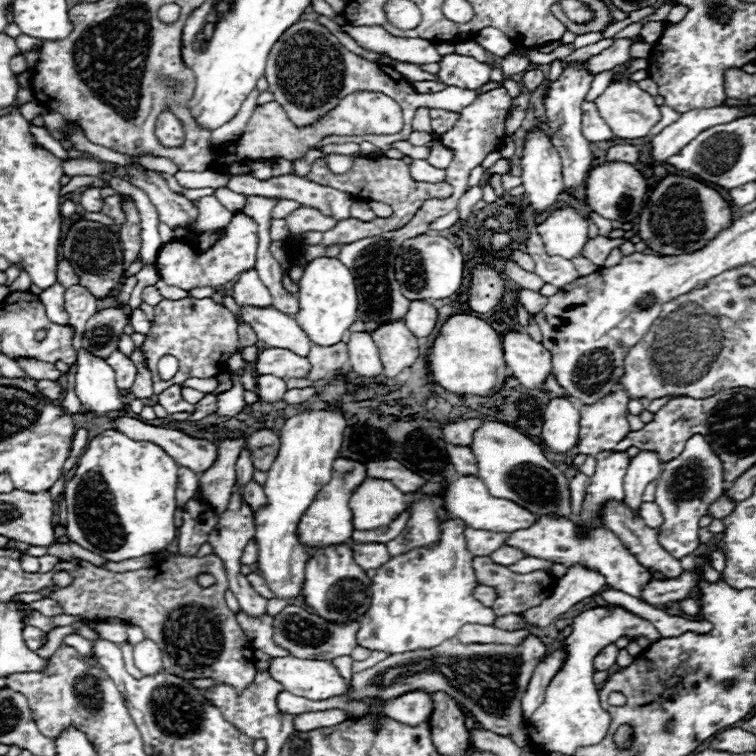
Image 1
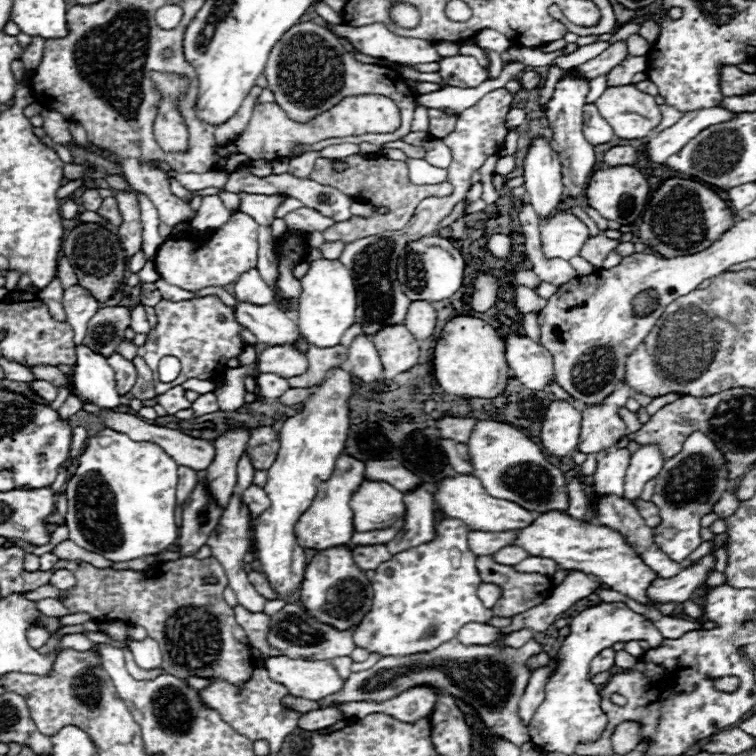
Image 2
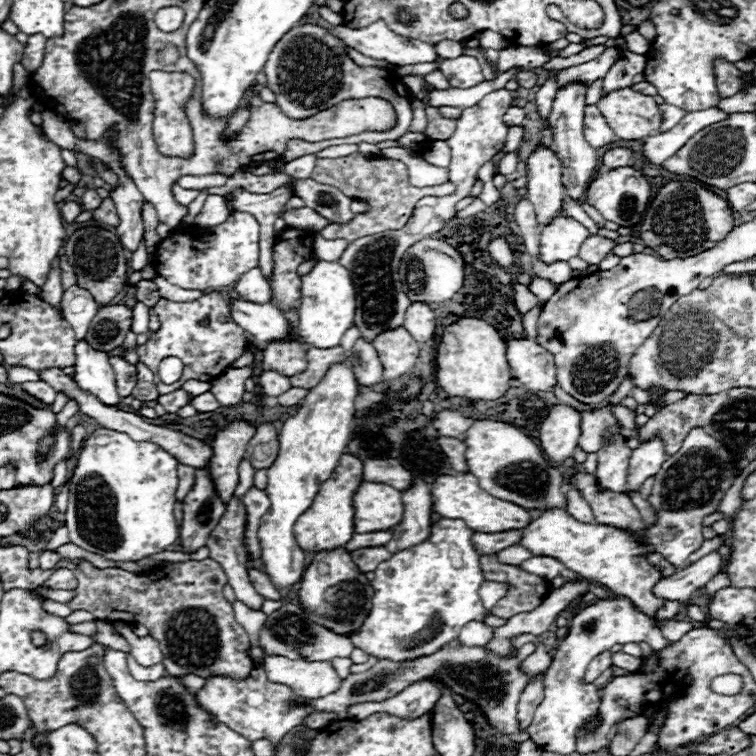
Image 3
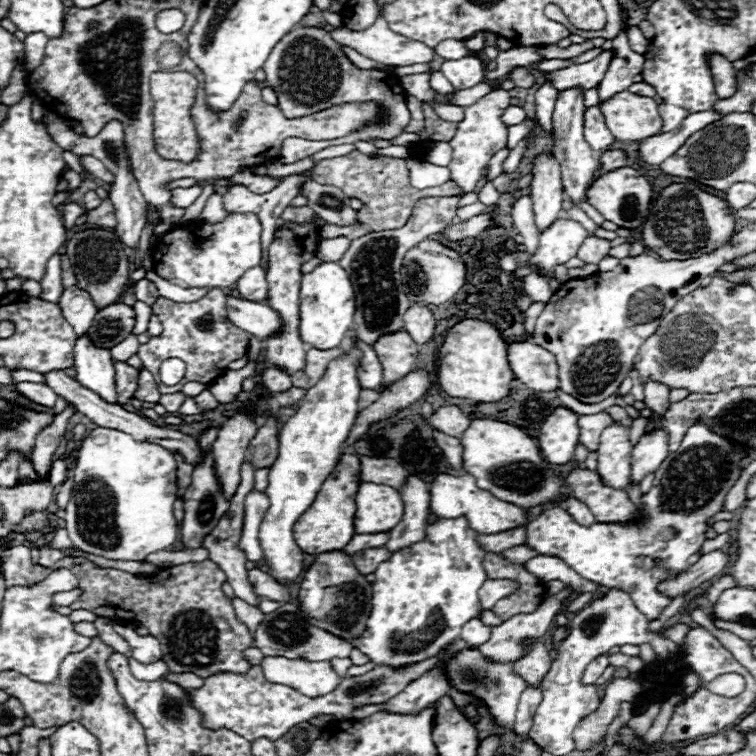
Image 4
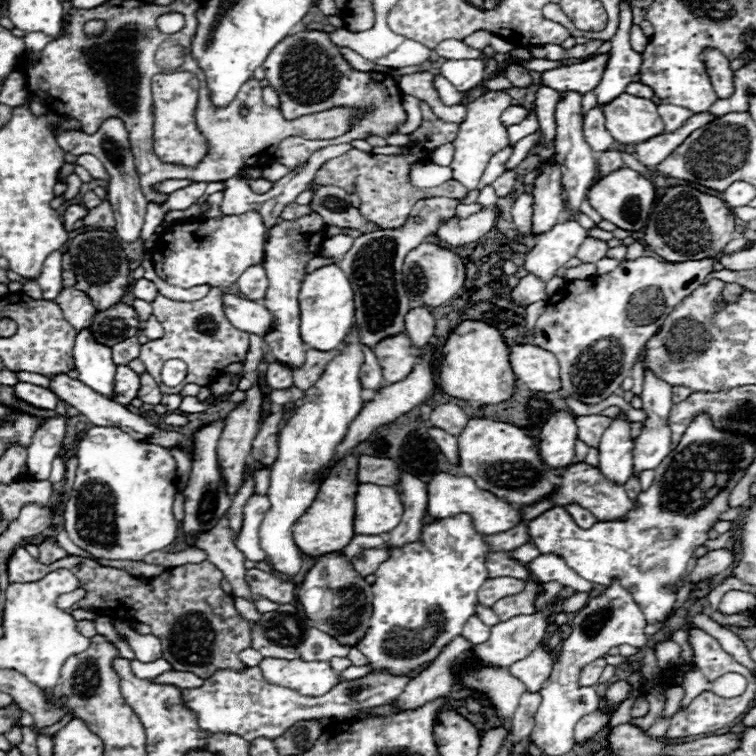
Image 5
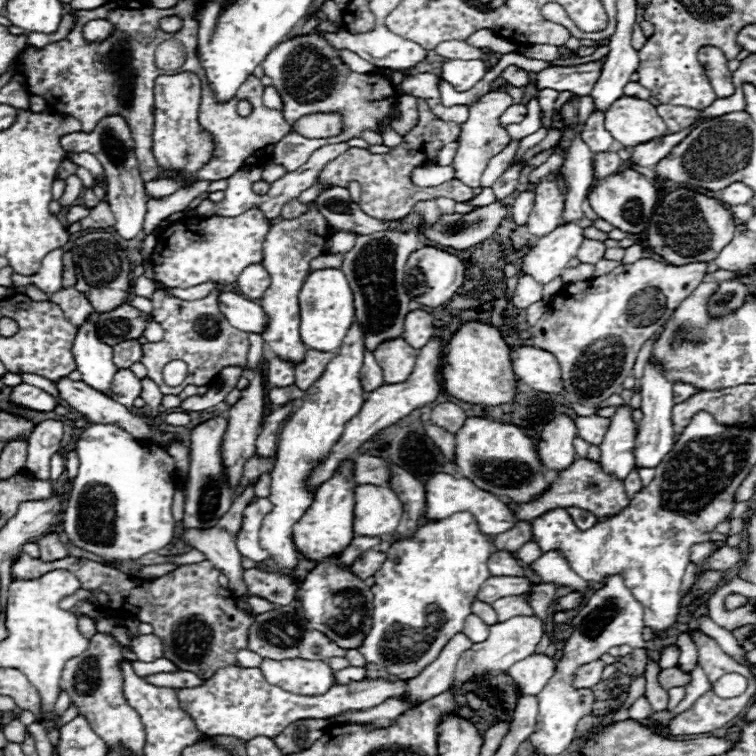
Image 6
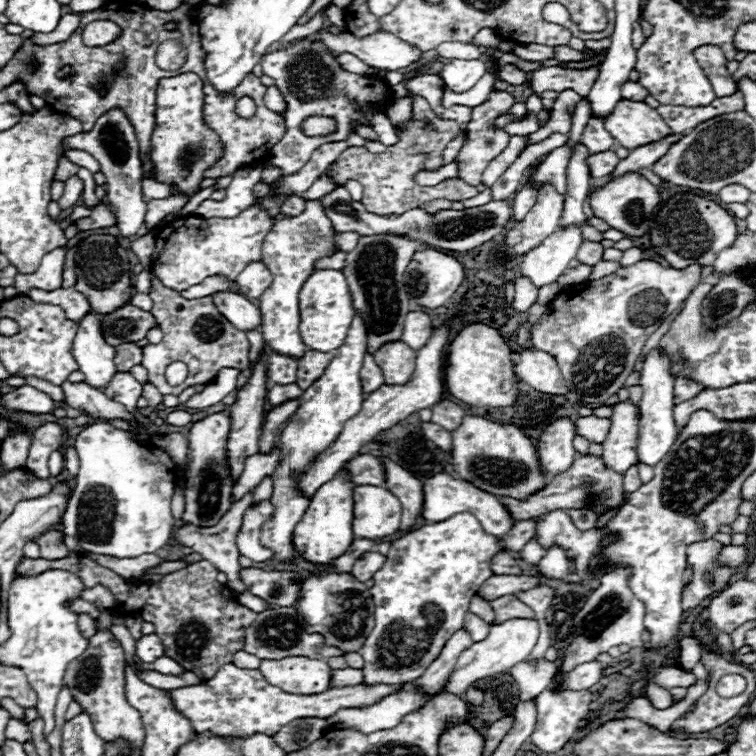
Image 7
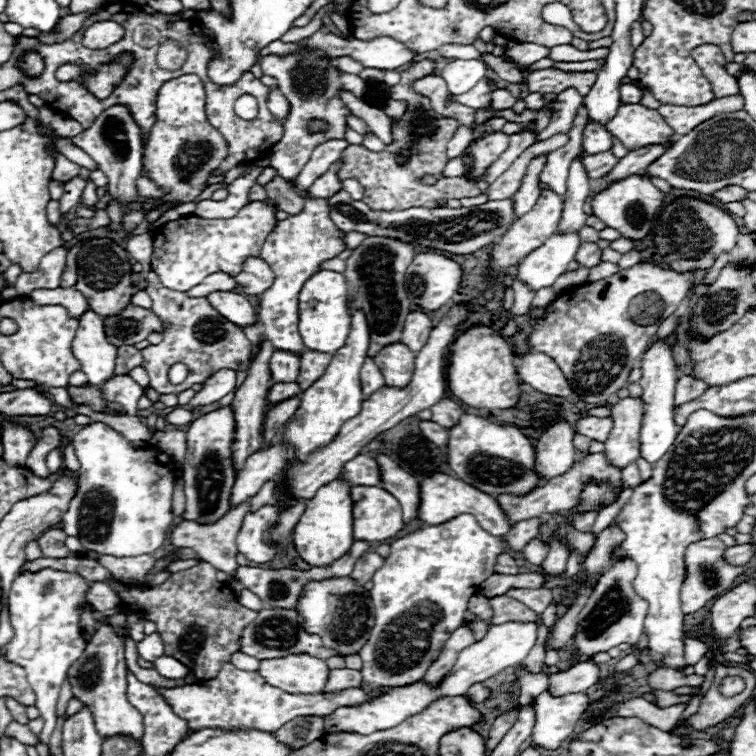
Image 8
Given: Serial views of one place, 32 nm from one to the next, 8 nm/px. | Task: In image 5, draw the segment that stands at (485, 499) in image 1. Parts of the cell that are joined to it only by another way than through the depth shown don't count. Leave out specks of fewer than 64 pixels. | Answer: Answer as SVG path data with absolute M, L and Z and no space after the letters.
M444 472L436 474L428 482L428 516L438 520L438 518L450 518L460 512L468 512L472 516L476 530L480 534L500 534L522 522L520 512L512 504L498 500L486 490L480 490L468 476L452 476Z

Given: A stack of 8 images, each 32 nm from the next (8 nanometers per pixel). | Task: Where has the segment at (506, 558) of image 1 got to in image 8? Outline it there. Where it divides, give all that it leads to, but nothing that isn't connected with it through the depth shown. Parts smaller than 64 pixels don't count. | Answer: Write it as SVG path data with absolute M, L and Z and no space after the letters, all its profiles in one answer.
M536 538L536 540L532 540L532 544L526 544L522 554L530 564L540 566L548 556L548 544L544 544L540 538Z

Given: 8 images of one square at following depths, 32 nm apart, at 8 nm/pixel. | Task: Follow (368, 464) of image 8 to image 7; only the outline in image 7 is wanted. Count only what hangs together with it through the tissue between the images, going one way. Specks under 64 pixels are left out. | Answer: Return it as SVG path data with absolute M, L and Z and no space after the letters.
M358 454L352 462L346 464L348 476L356 486L382 486L384 468L382 462L370 454Z

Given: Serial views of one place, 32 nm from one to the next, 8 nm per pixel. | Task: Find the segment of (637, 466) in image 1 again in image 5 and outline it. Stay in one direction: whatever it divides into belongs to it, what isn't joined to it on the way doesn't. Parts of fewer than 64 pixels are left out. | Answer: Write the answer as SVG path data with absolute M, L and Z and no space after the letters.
M646 370L644 384L642 384L642 410L646 412L646 418L642 422L644 424L642 434L636 438L636 444L634 444L634 474L640 474L642 470L658 468L658 464L670 452L672 430L668 426L668 416L670 416L672 404L674 404L672 402L672 386L666 384L664 380L660 380L654 372Z

